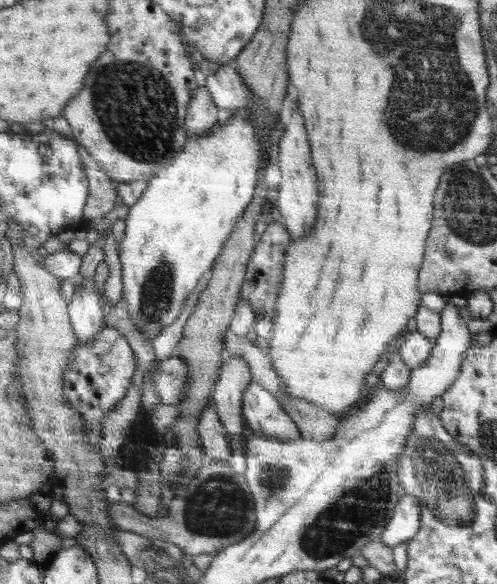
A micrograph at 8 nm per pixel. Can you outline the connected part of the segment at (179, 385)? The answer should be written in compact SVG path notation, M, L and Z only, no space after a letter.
M171 356L157 364L155 372L151 372L151 382L159 392L163 404L179 406L187 398L187 366L179 356Z

